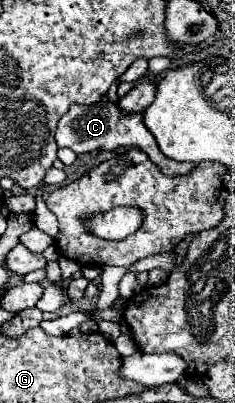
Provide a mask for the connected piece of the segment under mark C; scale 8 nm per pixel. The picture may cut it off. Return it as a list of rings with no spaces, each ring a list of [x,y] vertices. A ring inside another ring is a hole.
[[[103,98],[99,104],[93,104],[93,106],[71,106],[69,112],[59,120],[59,126],[57,126],[57,146],[59,148],[71,148],[75,154],[93,152],[93,150],[101,150],[101,148],[115,150],[119,146],[139,148],[167,176],[183,176],[183,174],[191,172],[197,166],[197,164],[191,164],[191,162],[183,164],[183,162],[167,160],[167,156],[163,156],[159,152],[159,148],[155,144],[155,138],[151,136],[151,132],[143,124],[143,116],[121,114],[119,106],[111,104],[107,98]]]

